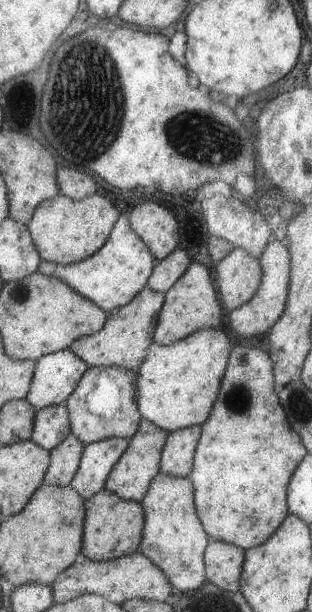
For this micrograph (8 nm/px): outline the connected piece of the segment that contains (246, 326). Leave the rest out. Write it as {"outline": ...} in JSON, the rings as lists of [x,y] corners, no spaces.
{"outline":[[[271,238],[257,261],[262,275],[256,293],[245,304],[229,312],[229,328],[243,338],[265,334],[284,311],[288,293],[290,252],[287,242]]]}

